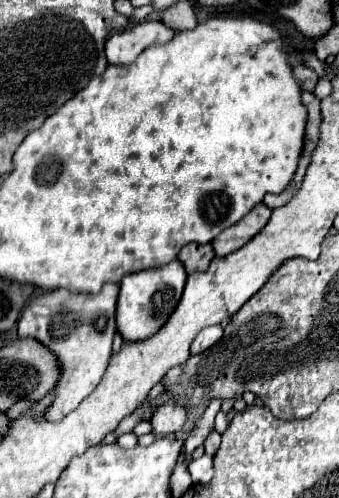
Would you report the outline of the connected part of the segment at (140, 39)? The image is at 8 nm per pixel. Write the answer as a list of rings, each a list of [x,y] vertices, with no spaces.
[[[144,21],[132,29],[114,33],[106,41],[106,59],[114,65],[128,65],[132,63],[146,47],[162,45],[170,41],[176,33],[164,27],[160,21]]]

